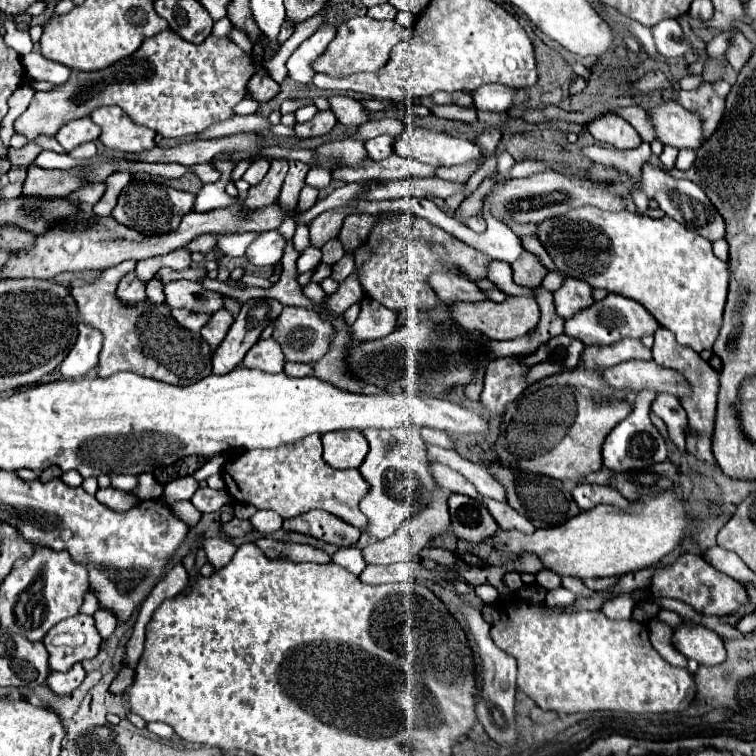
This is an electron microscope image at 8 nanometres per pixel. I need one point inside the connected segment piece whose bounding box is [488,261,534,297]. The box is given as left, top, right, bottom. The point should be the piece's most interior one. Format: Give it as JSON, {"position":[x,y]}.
{"position":[500,272]}

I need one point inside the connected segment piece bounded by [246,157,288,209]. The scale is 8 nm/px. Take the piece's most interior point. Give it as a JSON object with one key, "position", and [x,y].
{"position":[263,194]}

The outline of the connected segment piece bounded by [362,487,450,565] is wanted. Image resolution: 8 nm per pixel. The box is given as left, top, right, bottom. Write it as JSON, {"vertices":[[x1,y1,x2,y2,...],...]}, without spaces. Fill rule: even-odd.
{"vertices":[[436,487,434,493,432,493,432,503,424,511,406,519,406,523,402,523,402,527,394,535,386,537,382,541,370,543,362,549,364,561,368,565,392,565,392,563,398,563,398,561,408,561,408,559,416,557,416,551,426,547,426,543,430,541,430,535,450,533,450,517,448,517,448,505,446,505,448,495,450,495,448,491,442,491,440,487]]}

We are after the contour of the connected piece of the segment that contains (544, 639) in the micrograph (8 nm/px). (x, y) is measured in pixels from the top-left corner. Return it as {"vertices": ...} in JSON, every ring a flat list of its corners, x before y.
{"vertices":[[520,601,518,605,504,605,500,609,500,621,496,625,492,625,490,629,490,637,496,643,496,647,500,647,504,653,512,655,518,663,518,689,524,691,538,707,546,709,546,711,556,711,556,713,588,713,588,711,626,711,626,713,676,713,676,711,684,711,688,709,688,705,692,703,694,695,696,695,696,685,694,685,694,677,680,667,672,667,670,663,666,663,658,651,650,645,648,639,648,629,634,621,612,621,608,619,604,613,600,611,576,611,576,613,548,613,542,609,542,605,530,605]]}

